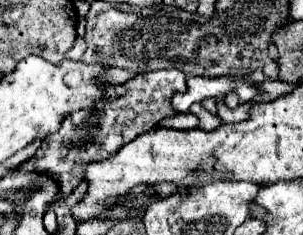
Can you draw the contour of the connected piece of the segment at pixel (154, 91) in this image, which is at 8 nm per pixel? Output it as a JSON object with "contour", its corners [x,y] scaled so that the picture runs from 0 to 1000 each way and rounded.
{"contour":[[[587,294],[488,302],[449,319],[442,336],[403,362],[350,362],[343,421],[330,438],[244,472],[231,498],[211,498],[198,549],[152,583],[152,617],[132,626],[132,643],[106,668],[106,719],[191,770],[198,813],[185,847],[224,838],[251,804],[251,779],[205,779],[205,677],[244,694],[297,694],[323,685],[337,668],[337,643],[383,651],[429,591],[508,549],[535,506],[581,489],[581,472],[561,464],[561,421],[581,396],[607,387],[614,328]]]}

